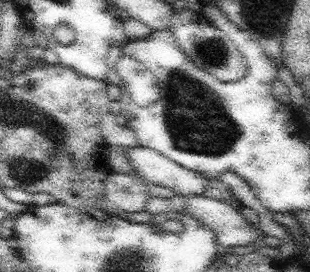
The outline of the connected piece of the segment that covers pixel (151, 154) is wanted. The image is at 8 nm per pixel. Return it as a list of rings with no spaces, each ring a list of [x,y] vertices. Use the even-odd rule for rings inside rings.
[[[136,146],[134,148],[128,148],[125,152],[131,168],[143,178],[143,180],[149,180],[150,184],[158,184],[160,186],[166,186],[175,190],[176,194],[187,196],[188,194],[194,192],[201,194],[206,191],[208,179],[198,173],[196,170],[190,170],[170,158],[162,156],[157,150],[146,148],[142,146]]]

